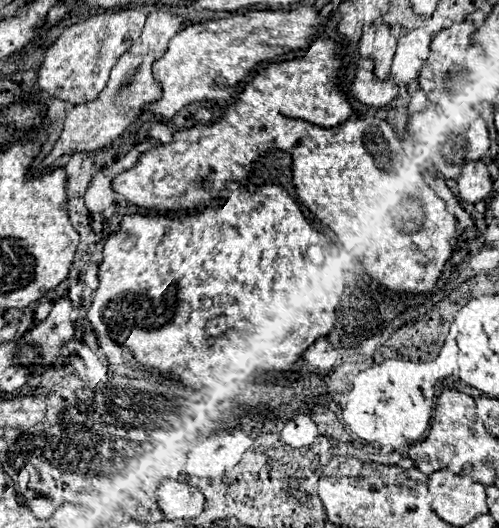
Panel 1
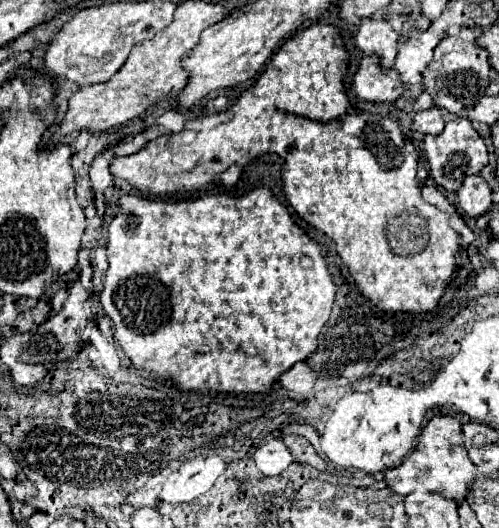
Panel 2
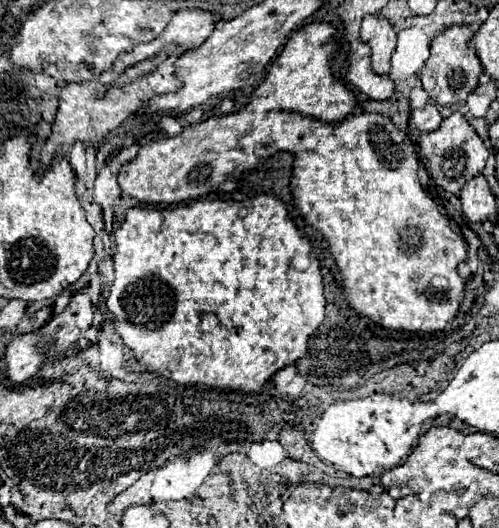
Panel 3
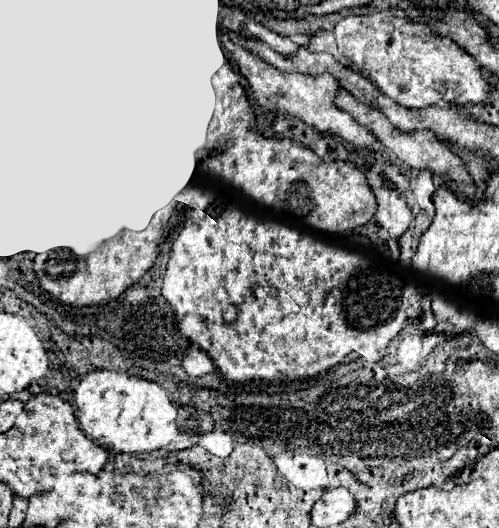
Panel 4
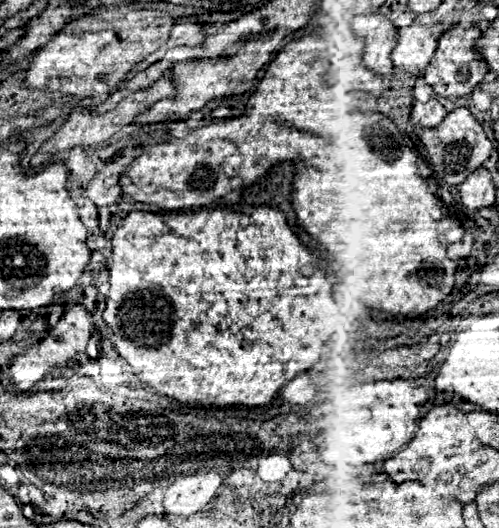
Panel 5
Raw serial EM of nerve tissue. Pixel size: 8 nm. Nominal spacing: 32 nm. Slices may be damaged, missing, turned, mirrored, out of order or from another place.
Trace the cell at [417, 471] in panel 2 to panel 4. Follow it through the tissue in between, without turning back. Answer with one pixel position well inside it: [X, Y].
[46, 435]

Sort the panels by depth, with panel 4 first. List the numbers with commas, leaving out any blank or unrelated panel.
4, 5, 3, 1, 2

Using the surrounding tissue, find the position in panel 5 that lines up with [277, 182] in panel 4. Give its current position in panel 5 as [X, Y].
[223, 158]

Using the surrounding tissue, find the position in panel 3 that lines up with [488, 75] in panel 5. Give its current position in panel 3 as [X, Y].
[482, 79]

